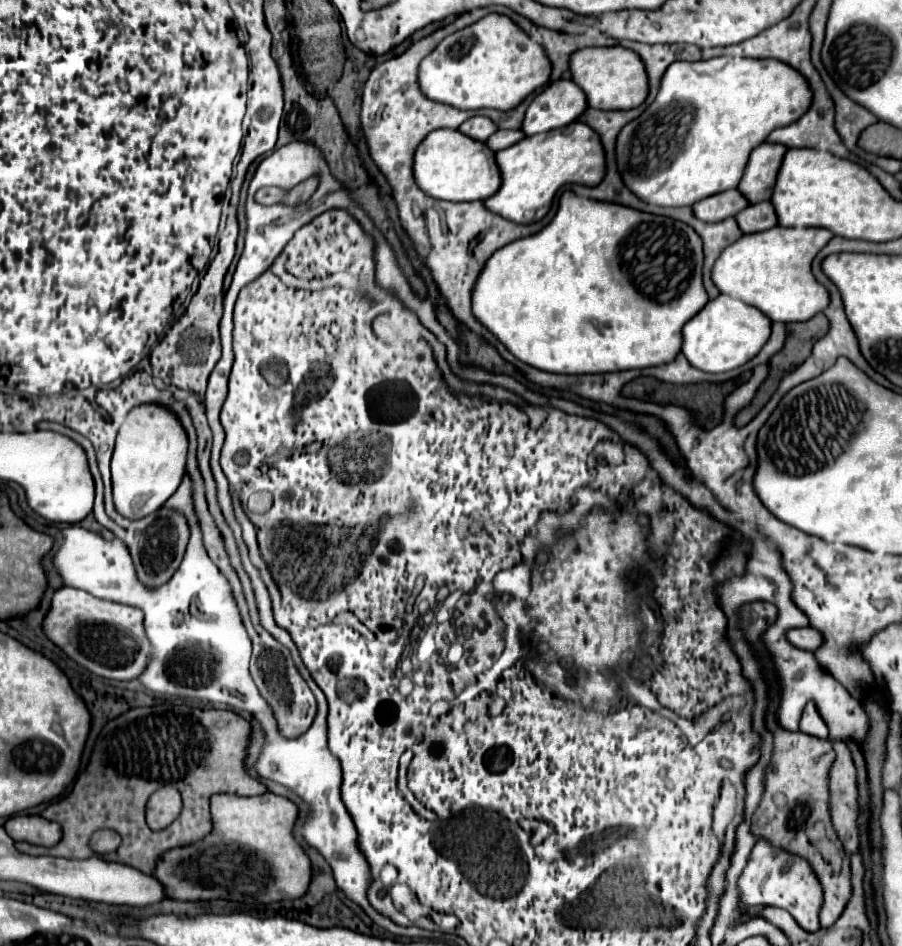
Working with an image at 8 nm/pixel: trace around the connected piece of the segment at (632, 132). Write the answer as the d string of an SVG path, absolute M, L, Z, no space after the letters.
M718 56L698 62L674 62L662 78L656 100L640 118L626 124L618 134L618 170L624 184L648 204L694 206L694 202L736 188L744 176L750 152L760 146L772 130L802 118L802 114L810 108L810 98L810 84L802 78L802 74L774 58L754 60Z

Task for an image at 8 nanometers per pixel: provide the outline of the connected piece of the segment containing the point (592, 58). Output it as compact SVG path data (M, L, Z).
M622 46L582 48L570 58L572 80L588 96L588 106L598 110L630 110L640 106L648 96L648 74L642 58Z

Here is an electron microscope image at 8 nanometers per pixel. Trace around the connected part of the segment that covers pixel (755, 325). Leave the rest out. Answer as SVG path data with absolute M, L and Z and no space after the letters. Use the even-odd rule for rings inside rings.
M720 294L684 324L682 352L686 354L688 362L702 372L728 372L746 364L762 350L770 338L770 328L772 324L760 310L754 310L754 306L744 306L744 302L738 302L728 294Z

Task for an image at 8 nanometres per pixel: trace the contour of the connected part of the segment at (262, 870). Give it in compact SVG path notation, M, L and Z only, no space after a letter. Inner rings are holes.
M216 794L210 800L214 830L204 840L168 850L160 856L154 876L176 900L234 900L280 902L302 898L312 882L312 866L294 838L298 806L276 794L234 796ZM264 856L264 858L258 858Z

